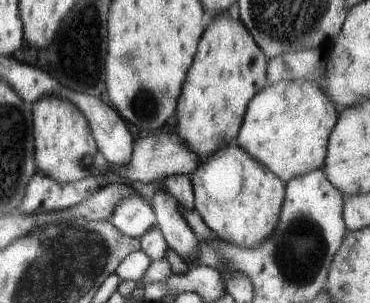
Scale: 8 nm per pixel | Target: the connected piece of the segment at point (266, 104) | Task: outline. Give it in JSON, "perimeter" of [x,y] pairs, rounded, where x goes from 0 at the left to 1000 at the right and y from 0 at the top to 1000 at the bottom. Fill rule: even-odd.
{"perimeter":[[[743,271],[714,287],[670,340],[635,475],[776,604],[800,581],[870,554],[908,389],[903,337],[857,274]]]}

